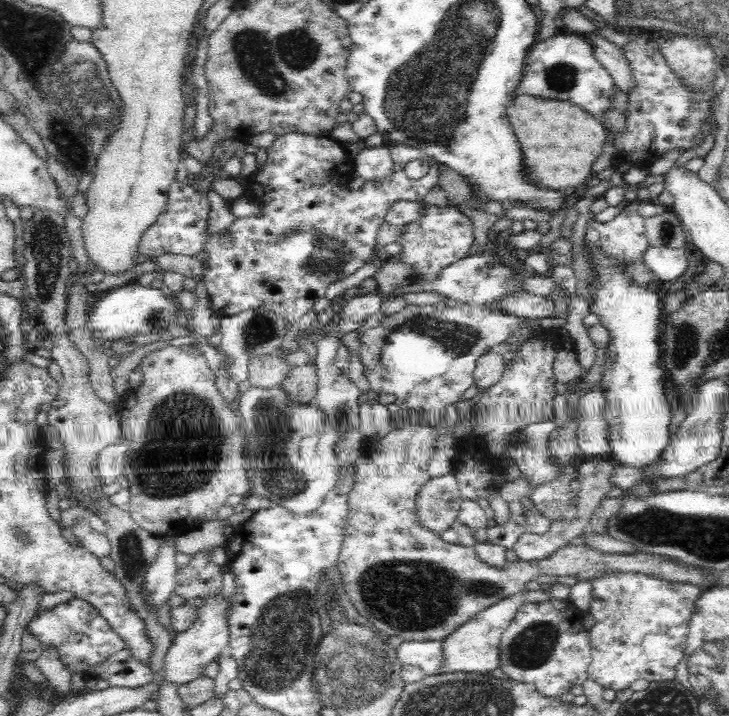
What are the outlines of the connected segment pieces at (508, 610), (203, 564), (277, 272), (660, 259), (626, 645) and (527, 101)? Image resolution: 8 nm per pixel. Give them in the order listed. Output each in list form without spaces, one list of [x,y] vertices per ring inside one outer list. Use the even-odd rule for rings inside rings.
[[[544,589],[521,590],[512,596],[507,596],[497,604],[482,610],[468,622],[461,624],[452,634],[443,639],[444,643],[444,664],[440,672],[469,672],[489,673],[498,668],[500,662],[499,641],[510,624],[516,619],[517,613],[525,605],[538,605],[554,601],[550,592]]]
[[[202,550],[200,554],[194,554],[190,566],[175,576],[174,593],[182,598],[196,598],[196,596],[212,597],[221,594],[222,590],[222,572],[206,562]]]
[[[288,133],[285,136],[280,136],[274,143],[271,144],[267,149],[267,159],[268,162],[264,162],[264,168],[254,176],[254,182],[250,182],[248,190],[250,194],[254,194],[254,202],[260,202],[264,206],[264,214],[260,218],[238,218],[232,226],[232,246],[228,248],[222,248],[218,244],[218,236],[210,238],[208,240],[208,250],[210,250],[210,266],[208,266],[208,273],[205,280],[205,286],[207,290],[207,298],[210,303],[210,308],[212,308],[215,317],[221,318],[224,316],[234,316],[240,312],[244,312],[248,309],[256,309],[265,307],[272,312],[276,312],[285,320],[286,330],[290,328],[301,316],[304,316],[310,310],[318,298],[324,296],[326,288],[331,282],[338,282],[338,280],[344,280],[347,276],[350,276],[358,269],[360,266],[364,266],[368,262],[368,256],[375,256],[376,250],[374,249],[374,242],[376,240],[376,234],[378,232],[379,226],[385,222],[384,217],[386,211],[394,204],[395,200],[406,199],[410,202],[422,198],[436,182],[438,182],[438,163],[431,156],[428,156],[422,149],[416,148],[407,144],[398,143],[398,146],[394,146],[391,149],[391,160],[392,168],[391,172],[382,180],[366,180],[363,186],[357,191],[344,192],[346,188],[346,182],[351,180],[350,174],[355,174],[355,162],[350,161],[350,157],[346,157],[346,154],[332,142],[326,136],[318,137],[311,135],[300,135],[299,133]],[[412,160],[424,160],[428,162],[429,170],[426,172],[421,179],[410,179],[404,172],[406,164],[412,162]]]
[[[650,246],[644,252],[644,261],[648,269],[658,280],[672,282],[678,280],[688,270],[689,261],[686,257],[686,247],[654,248]]]
[[[640,572],[609,573],[590,581],[595,602],[588,617],[592,649],[588,678],[616,691],[628,688],[638,678],[649,682],[674,679],[676,666],[684,658],[688,625],[702,589]]]
[[[522,94],[511,101],[506,114],[516,142],[520,144],[520,156],[524,156],[523,172],[530,172],[528,177],[536,188],[563,190],[591,179],[592,164],[602,154],[606,131],[590,113],[568,102],[540,100]]]

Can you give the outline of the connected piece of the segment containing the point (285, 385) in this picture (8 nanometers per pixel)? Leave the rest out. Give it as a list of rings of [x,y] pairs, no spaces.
[[[315,365],[293,367],[280,387],[287,393],[288,400],[299,404],[313,403],[317,395],[317,367]]]

